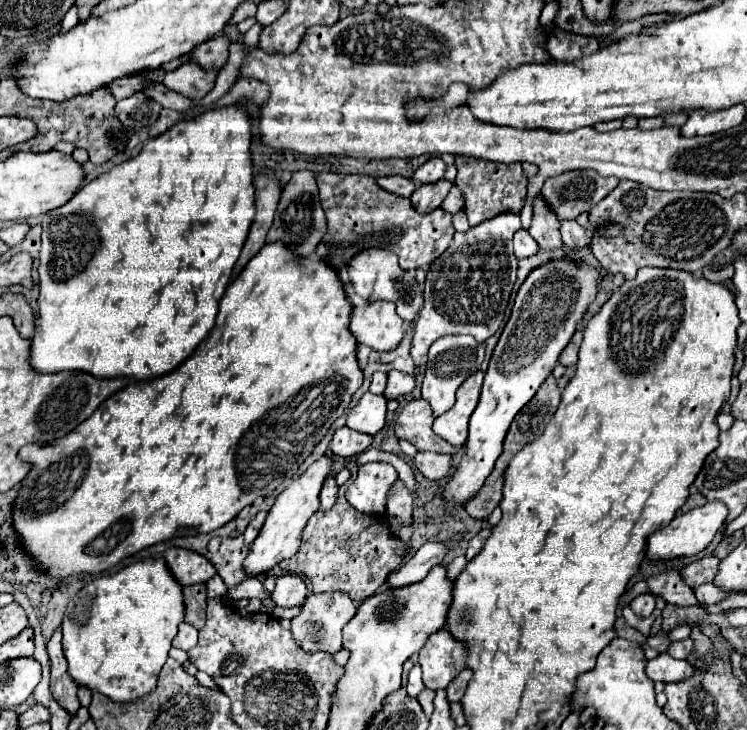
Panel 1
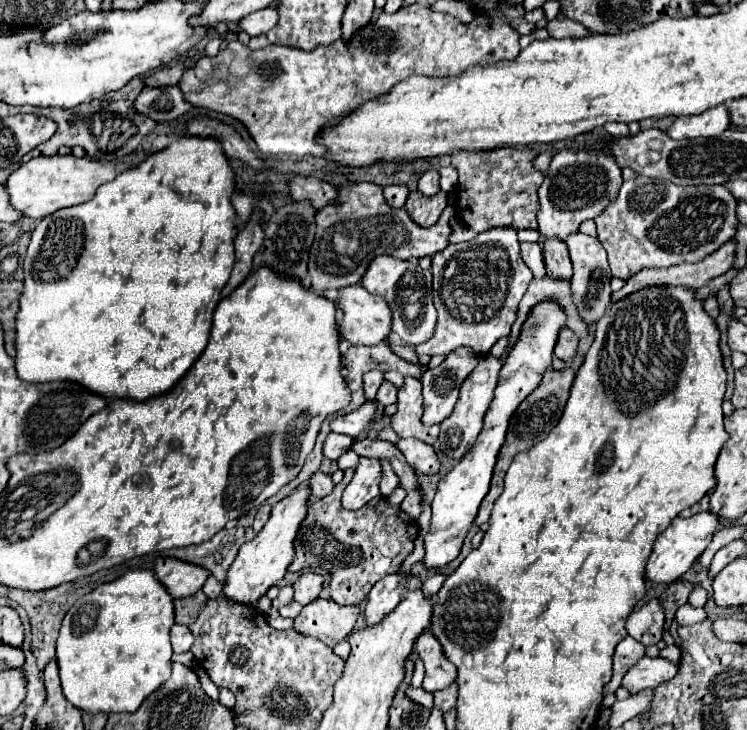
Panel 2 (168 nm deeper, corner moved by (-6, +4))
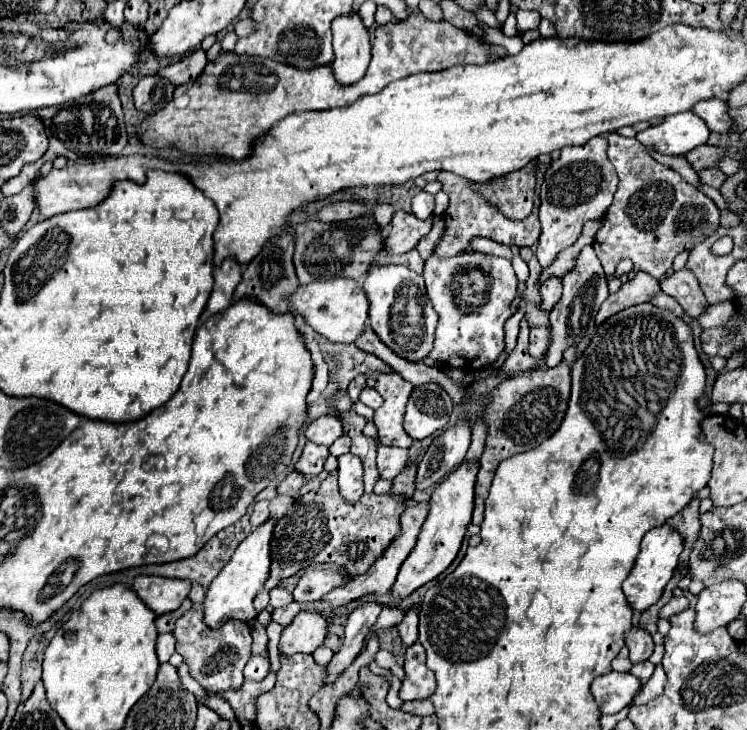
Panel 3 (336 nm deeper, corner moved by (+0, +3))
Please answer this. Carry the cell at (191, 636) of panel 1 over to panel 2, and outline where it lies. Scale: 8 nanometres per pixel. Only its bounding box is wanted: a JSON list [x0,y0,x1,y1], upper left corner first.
[170,624,194,654]

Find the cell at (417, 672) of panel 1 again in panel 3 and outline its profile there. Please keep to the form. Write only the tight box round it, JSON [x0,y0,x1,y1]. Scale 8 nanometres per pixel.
[375,649,404,681]

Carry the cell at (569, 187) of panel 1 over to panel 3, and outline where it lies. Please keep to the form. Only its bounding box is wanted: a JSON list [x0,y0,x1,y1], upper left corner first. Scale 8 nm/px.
[536,137,618,267]

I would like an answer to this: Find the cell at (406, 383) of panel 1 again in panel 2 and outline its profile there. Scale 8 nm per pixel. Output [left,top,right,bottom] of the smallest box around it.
[376,382,398,406]

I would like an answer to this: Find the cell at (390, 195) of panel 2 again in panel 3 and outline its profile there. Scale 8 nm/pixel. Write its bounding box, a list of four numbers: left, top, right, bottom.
[374,203,394,229]

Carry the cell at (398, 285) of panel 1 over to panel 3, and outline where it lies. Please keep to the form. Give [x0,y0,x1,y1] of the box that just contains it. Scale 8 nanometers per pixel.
[364,265,438,361]

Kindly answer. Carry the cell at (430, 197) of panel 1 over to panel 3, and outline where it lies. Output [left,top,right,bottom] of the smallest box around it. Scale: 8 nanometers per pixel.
[386,211,432,255]

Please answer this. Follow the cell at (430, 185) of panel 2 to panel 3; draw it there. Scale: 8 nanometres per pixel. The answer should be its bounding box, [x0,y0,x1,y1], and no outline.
[412,191,434,219]

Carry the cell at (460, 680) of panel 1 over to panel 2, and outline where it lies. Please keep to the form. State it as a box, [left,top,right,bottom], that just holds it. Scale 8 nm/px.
[434,684,458,712]

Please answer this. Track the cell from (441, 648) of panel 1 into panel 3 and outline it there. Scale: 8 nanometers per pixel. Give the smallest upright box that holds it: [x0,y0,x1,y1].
[400,641,436,701]

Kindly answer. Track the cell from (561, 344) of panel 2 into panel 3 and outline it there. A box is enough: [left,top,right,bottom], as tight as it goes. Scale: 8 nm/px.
[530,327,550,359]

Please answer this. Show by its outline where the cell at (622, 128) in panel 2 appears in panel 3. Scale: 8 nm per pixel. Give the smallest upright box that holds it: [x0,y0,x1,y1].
[592,131,720,279]

